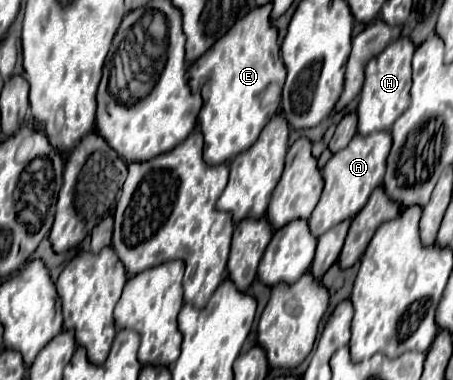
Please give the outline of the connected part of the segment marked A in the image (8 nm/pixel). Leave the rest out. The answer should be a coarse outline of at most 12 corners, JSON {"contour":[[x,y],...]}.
{"contour":[[390,132],[354,134],[322,168],[308,218],[322,236],[382,184]]}

